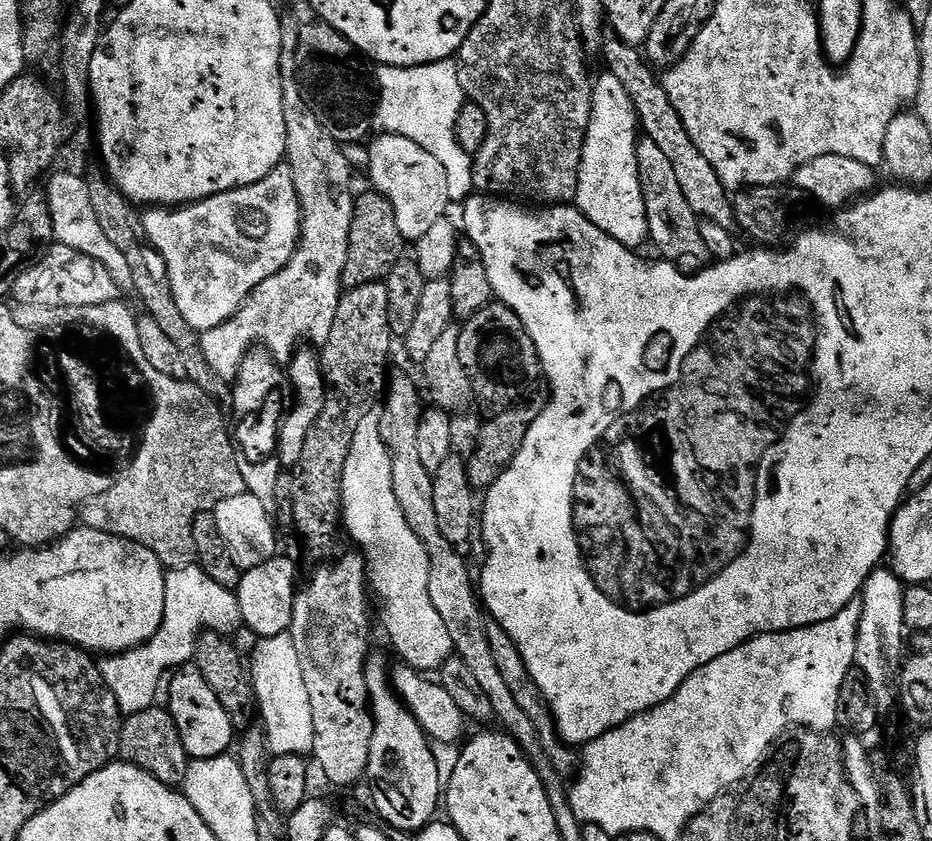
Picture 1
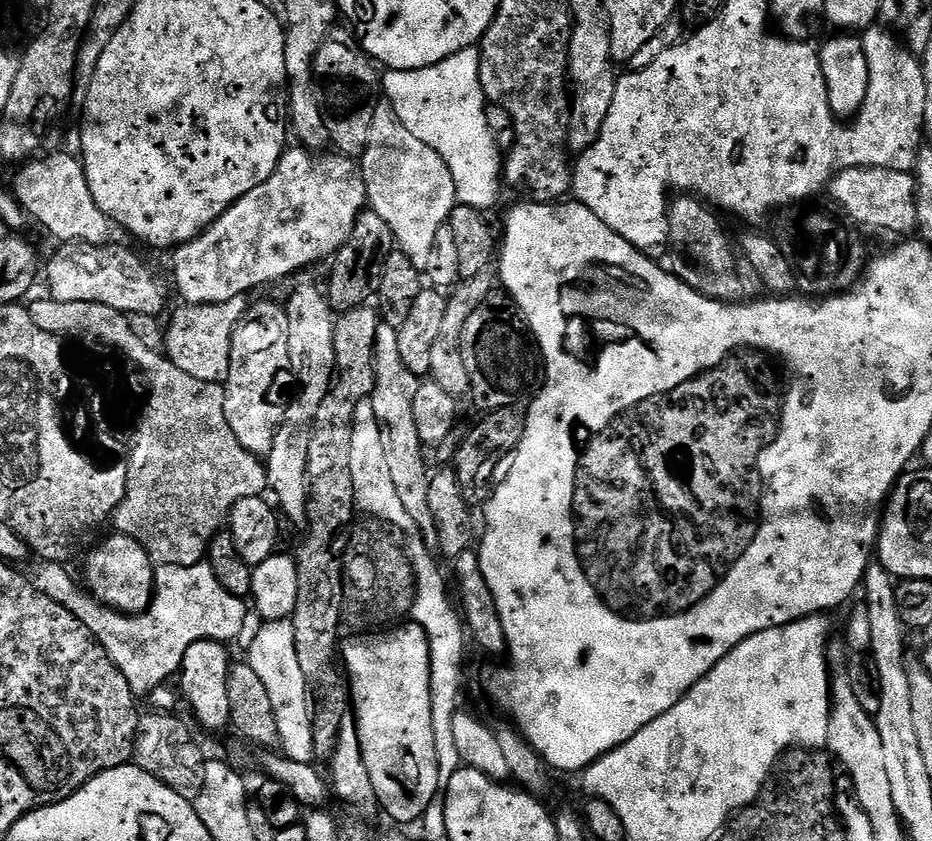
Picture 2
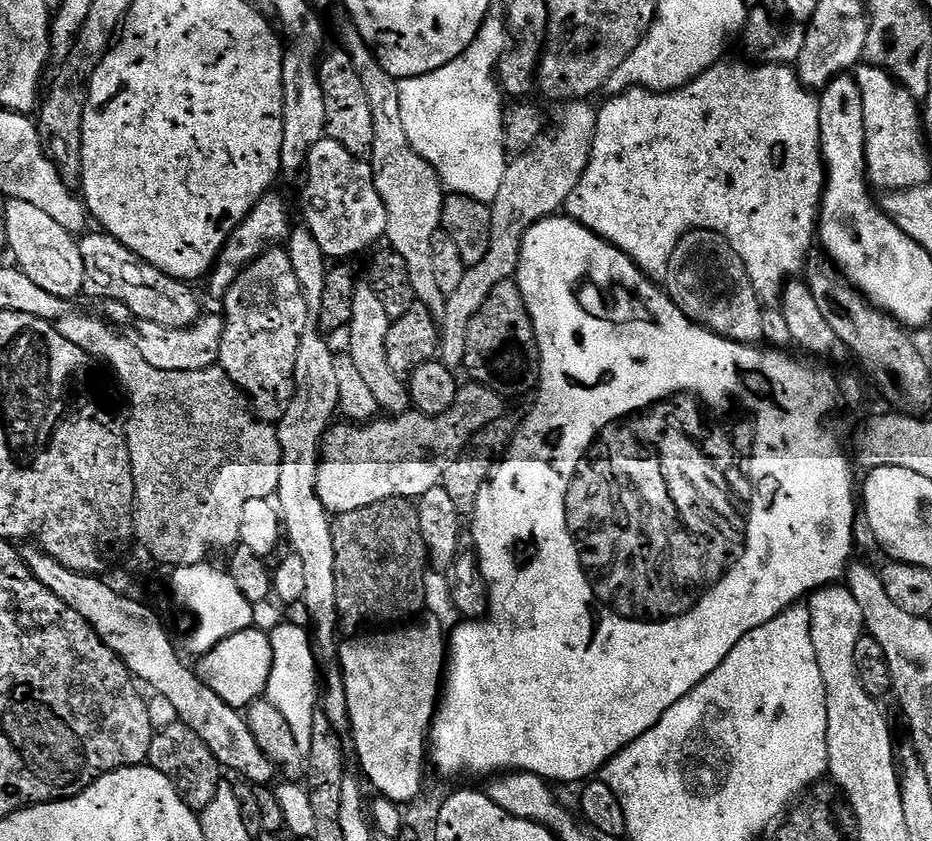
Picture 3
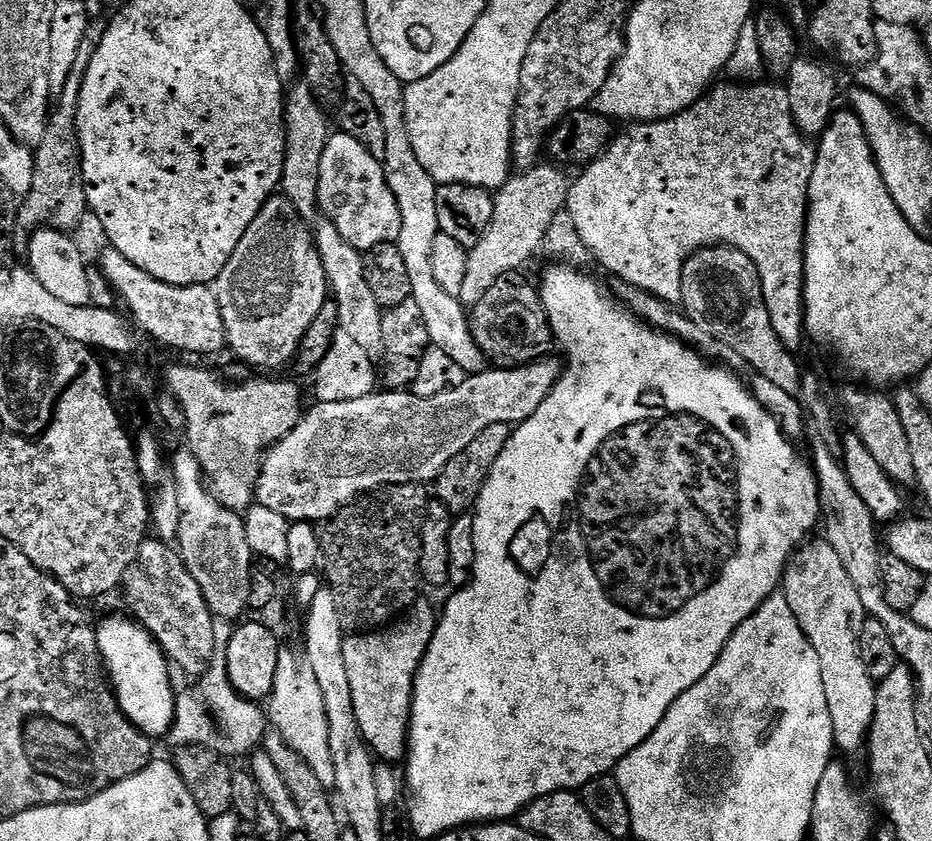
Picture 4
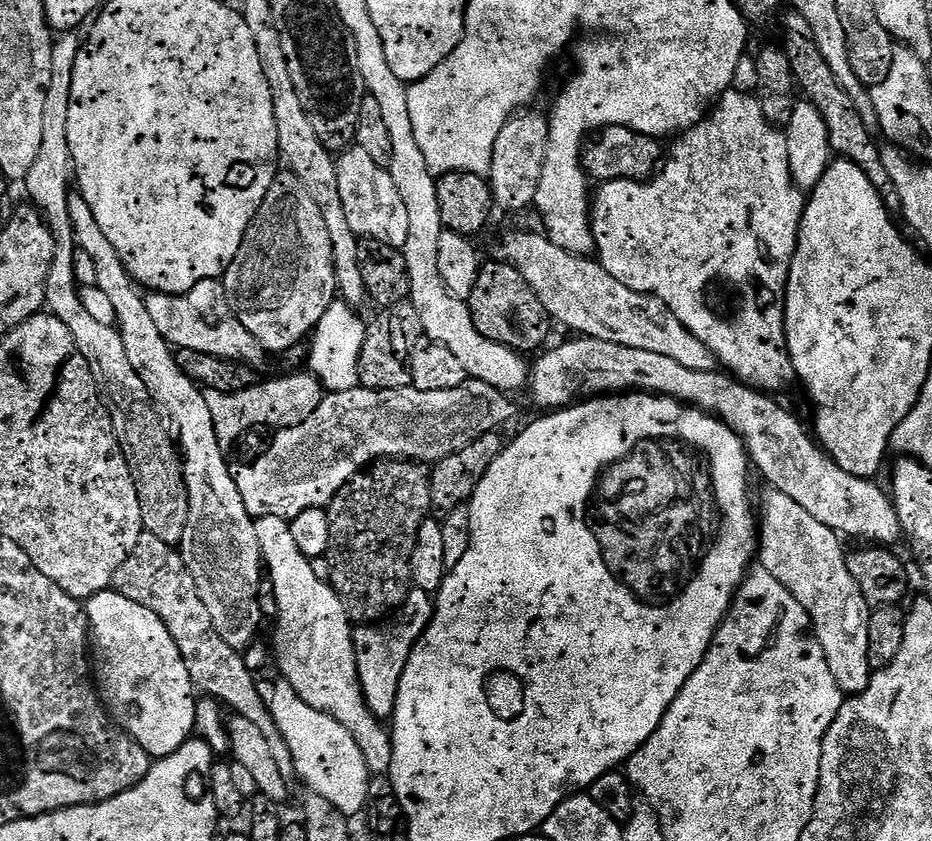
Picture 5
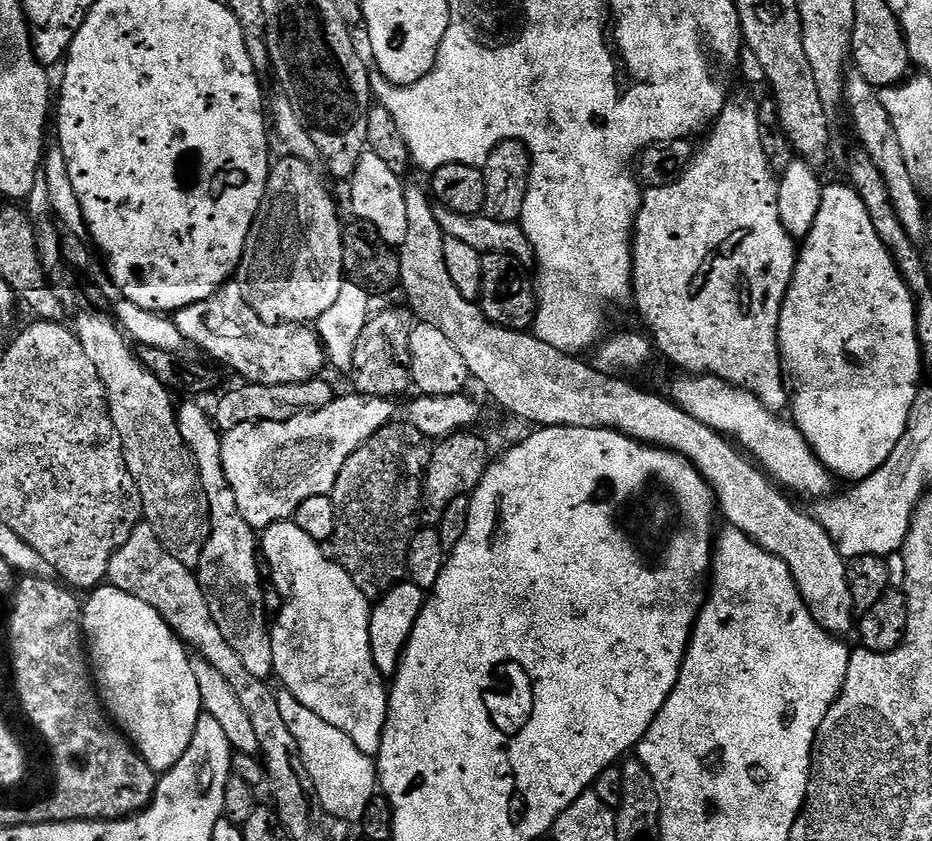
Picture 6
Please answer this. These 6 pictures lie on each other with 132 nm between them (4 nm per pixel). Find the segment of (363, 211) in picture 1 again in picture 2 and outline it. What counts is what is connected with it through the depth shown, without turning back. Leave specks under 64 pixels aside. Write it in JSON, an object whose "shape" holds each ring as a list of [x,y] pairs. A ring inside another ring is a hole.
{"shape":[[[371,208],[358,216],[350,238],[331,259],[328,286],[324,288],[328,305],[333,313],[342,314],[367,305],[377,295],[380,287],[381,267],[385,258],[395,249],[395,240],[390,226]]]}

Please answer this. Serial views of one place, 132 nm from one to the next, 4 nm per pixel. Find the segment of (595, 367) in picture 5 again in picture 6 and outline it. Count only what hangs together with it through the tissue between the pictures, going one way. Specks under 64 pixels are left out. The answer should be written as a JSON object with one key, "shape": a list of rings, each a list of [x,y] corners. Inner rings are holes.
{"shape":[[[680,374],[672,384],[670,396],[679,408],[686,410],[686,414],[735,441],[781,489],[811,498],[833,495],[832,473],[822,466],[796,425],[791,419],[762,406],[754,394],[736,388],[717,376]]]}

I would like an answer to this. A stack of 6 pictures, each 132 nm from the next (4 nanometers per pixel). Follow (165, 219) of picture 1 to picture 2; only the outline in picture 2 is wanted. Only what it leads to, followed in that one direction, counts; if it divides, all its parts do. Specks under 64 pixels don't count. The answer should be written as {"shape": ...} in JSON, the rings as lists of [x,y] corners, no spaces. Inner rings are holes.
{"shape":[[[303,146],[295,147],[285,151],[274,174],[270,174],[262,186],[254,186],[250,194],[238,198],[238,202],[229,206],[206,231],[171,253],[172,276],[176,279],[181,301],[190,304],[230,302],[230,298],[244,296],[251,288],[284,280],[319,260],[327,261],[350,238],[358,216],[369,207],[366,182],[359,163],[347,156],[316,155]]]}

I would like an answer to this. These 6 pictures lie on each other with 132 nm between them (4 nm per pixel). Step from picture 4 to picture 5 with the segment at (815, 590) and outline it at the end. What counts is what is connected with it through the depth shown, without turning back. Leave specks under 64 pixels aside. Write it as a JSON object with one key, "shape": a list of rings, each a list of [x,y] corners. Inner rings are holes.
{"shape":[[[765,487],[758,500],[758,564],[769,572],[794,598],[812,623],[812,632],[822,646],[822,654],[826,654],[826,666],[830,666],[830,674],[834,674],[834,682],[848,696],[856,696],[868,685],[868,678],[874,669],[868,664],[868,647],[870,646],[870,614],[866,598],[862,598],[862,590],[858,590],[858,582],[854,582],[848,569],[846,548],[843,548],[841,537],[830,526],[822,526],[818,518],[812,517],[794,498],[782,494],[782,490]]]}

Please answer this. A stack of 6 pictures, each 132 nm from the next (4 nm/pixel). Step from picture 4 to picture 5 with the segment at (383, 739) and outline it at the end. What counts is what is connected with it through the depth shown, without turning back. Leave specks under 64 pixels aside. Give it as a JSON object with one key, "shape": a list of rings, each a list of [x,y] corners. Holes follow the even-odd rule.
{"shape":[[[413,587],[404,605],[391,616],[379,622],[365,623],[355,629],[356,654],[360,661],[360,682],[364,685],[364,698],[380,720],[387,721],[394,714],[398,686],[402,682],[406,662],[424,631],[430,626],[433,607],[433,593]]]}

